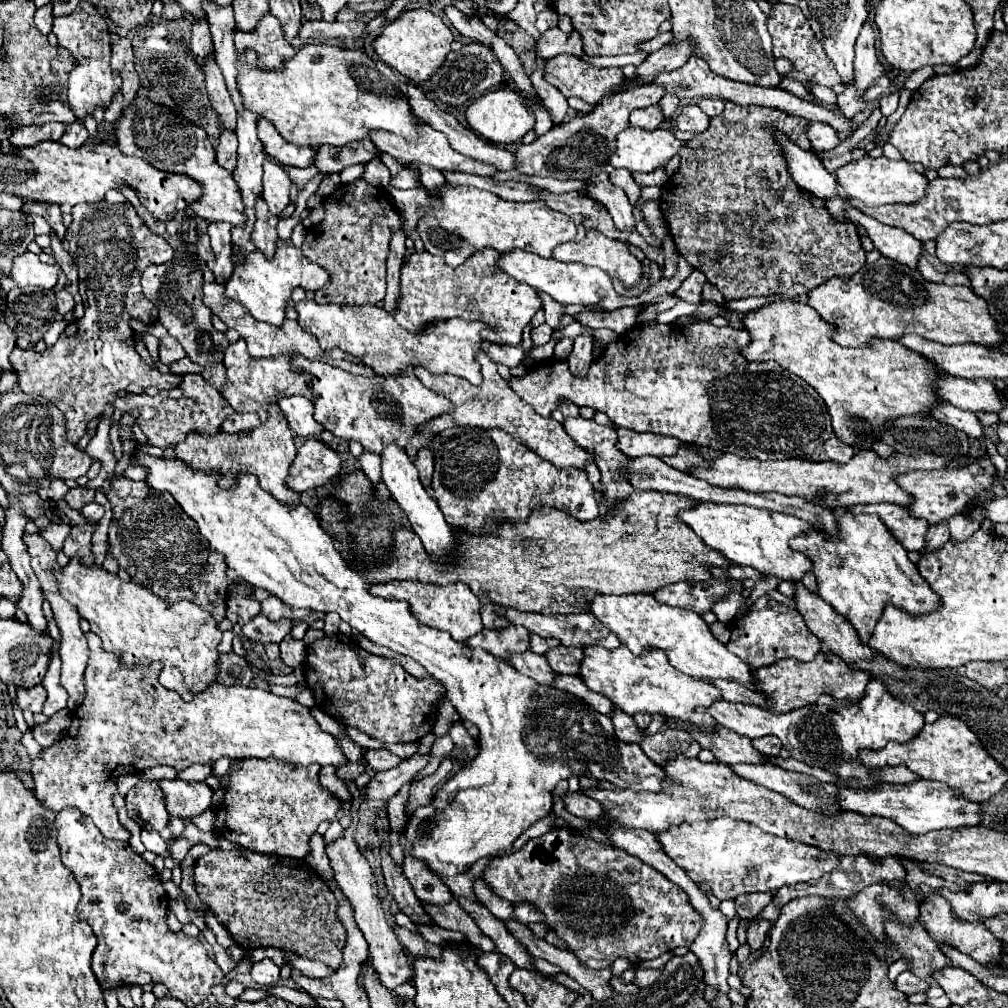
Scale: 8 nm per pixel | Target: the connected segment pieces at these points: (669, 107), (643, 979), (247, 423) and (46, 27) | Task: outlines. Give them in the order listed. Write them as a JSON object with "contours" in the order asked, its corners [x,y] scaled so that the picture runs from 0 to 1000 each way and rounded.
{"contours":[[[[659,95],[659,97],[653,101],[653,105],[657,107],[657,111],[659,111],[661,117],[667,117],[667,113],[669,113],[669,109],[671,109],[671,105],[673,105],[673,97],[669,97],[669,95]]],[[[633,960],[629,976],[633,976],[635,980],[643,980],[645,976],[649,976],[649,972],[653,972],[655,966],[657,966],[655,962],[637,962],[637,960]]],[[[232,409],[232,411],[220,421],[220,429],[224,429],[224,431],[232,431],[232,429],[248,429],[248,427],[252,427],[254,423],[258,423],[256,413]]],[[[46,4],[46,6],[42,6],[42,8],[38,8],[36,10],[36,14],[34,14],[34,22],[36,22],[36,28],[44,34],[44,36],[48,36],[50,32],[52,32],[52,22],[54,22],[54,16],[52,16],[52,4]]]]}

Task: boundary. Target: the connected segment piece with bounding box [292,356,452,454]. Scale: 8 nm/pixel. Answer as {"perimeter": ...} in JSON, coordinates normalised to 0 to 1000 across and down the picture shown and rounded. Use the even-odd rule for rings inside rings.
{"perimeter":[[[290,353],[294,365],[310,371],[310,389],[312,389],[312,415],[339,437],[353,437],[365,448],[379,450],[383,440],[393,438],[397,444],[403,444],[405,437],[415,433],[417,423],[446,409],[446,397],[425,387],[405,365],[403,373],[373,373],[361,375],[345,371],[337,365],[325,363],[321,359],[308,359],[300,353]]]}

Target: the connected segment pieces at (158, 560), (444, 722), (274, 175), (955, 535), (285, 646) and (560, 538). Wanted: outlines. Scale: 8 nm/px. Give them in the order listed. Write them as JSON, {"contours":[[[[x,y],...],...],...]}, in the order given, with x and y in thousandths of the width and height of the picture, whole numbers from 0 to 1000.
{"contours":[[[[111,476],[111,486],[105,492],[111,500],[111,518],[107,526],[107,550],[111,550],[119,563],[123,563],[133,577],[149,583],[151,587],[159,587],[163,595],[188,595],[194,597],[198,603],[204,603],[212,615],[222,615],[224,605],[224,585],[226,585],[226,571],[224,560],[220,552],[208,546],[204,536],[194,524],[194,518],[181,508],[179,500],[167,488],[153,488],[153,484],[145,484],[145,478],[129,476],[129,492],[123,492],[123,476]]],[[[438,692],[438,698],[435,700],[433,718],[431,718],[431,728],[433,728],[433,734],[435,734],[435,732],[438,732],[438,730],[442,730],[442,726],[444,726],[446,718],[448,718],[448,716],[452,716],[452,714],[456,714],[456,710],[454,710],[452,702],[450,702],[450,700],[448,700],[442,692]]],[[[264,159],[262,163],[262,198],[270,212],[278,212],[288,202],[288,177],[282,167],[274,161]]],[[[950,510],[950,512],[944,512],[940,516],[940,524],[942,524],[942,534],[946,538],[954,538],[954,536],[962,534],[972,524],[972,520],[970,518],[962,518],[954,510]]],[[[286,629],[278,637],[278,653],[288,663],[298,663],[300,661],[300,657],[302,657],[302,645],[304,645],[304,639],[300,635],[290,633],[290,629]]],[[[629,486],[619,500],[611,502],[611,506],[601,508],[601,512],[593,512],[585,518],[575,518],[565,510],[550,504],[532,504],[522,520],[498,520],[484,532],[454,528],[456,542],[454,552],[448,558],[431,558],[409,526],[393,524],[389,554],[381,562],[373,562],[359,571],[367,579],[385,577],[391,573],[427,577],[437,581],[460,577],[476,593],[478,599],[488,597],[538,609],[573,609],[585,605],[585,597],[593,589],[647,589],[653,583],[677,575],[704,575],[706,563],[724,563],[724,558],[714,548],[700,544],[700,540],[692,536],[690,528],[681,524],[681,520],[673,516],[673,508],[690,504],[692,500],[692,496],[677,490]]]]}

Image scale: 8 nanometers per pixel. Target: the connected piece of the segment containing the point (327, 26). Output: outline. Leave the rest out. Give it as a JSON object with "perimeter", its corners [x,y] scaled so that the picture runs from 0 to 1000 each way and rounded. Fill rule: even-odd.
{"perimeter":[[[306,20],[298,28],[298,42],[300,44],[319,44],[331,38],[355,38],[359,36],[363,26],[359,22],[323,22],[323,20]]]}

